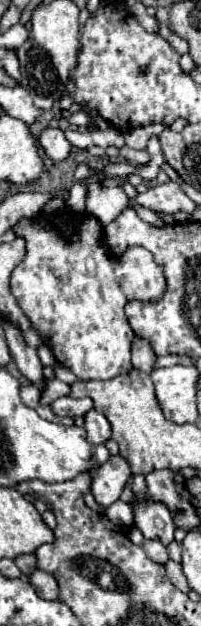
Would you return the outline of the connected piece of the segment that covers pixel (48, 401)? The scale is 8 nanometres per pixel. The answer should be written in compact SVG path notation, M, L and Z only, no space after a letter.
M59 379L48 381L46 389L42 392L39 406L36 408L37 413L43 419L51 422L60 423L65 426L72 426L74 420L71 417L60 417L51 412L52 401L59 397L67 396L70 392L70 386Z

